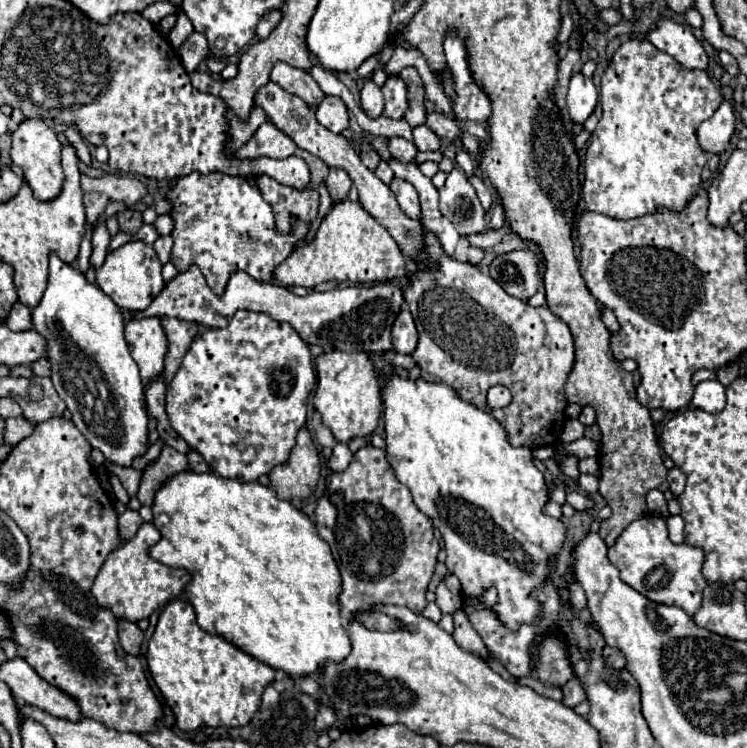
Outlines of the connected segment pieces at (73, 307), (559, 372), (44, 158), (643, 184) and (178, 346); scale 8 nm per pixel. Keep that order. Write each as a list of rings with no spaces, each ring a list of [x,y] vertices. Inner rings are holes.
[[[54,253],[50,255],[50,275],[48,287],[44,291],[38,307],[32,309],[32,323],[38,333],[42,333],[48,343],[48,357],[52,359],[52,383],[58,395],[64,399],[74,425],[98,449],[106,461],[120,467],[130,467],[132,461],[148,451],[148,405],[144,397],[144,385],[136,361],[132,359],[128,345],[124,341],[124,319],[122,311],[100,291],[100,287],[90,285],[84,275],[76,271],[74,265],[60,261]]]
[[[424,233],[424,253],[420,255],[418,269],[412,277],[412,283],[404,289],[404,299],[414,315],[418,327],[418,347],[412,353],[412,359],[418,361],[422,369],[422,379],[430,383],[446,381],[460,399],[468,403],[476,403],[482,411],[494,415],[500,425],[508,431],[508,443],[512,447],[544,447],[554,445],[560,439],[560,433],[566,425],[566,395],[564,383],[574,365],[574,341],[568,325],[552,315],[548,307],[530,307],[526,301],[520,301],[508,295],[488,273],[480,271],[476,265],[456,261],[442,251],[436,235]],[[438,263],[436,271],[424,271],[424,265]],[[444,375],[452,375],[452,381],[444,379]],[[492,385],[504,385],[512,393],[512,403],[504,409],[492,409],[486,403],[486,393]]]
[[[26,119],[18,125],[18,129],[12,133],[12,161],[22,167],[26,183],[32,187],[36,199],[40,201],[52,201],[62,191],[64,183],[64,171],[60,165],[60,141],[42,119]]]
[[[626,41],[600,81],[602,119],[592,131],[584,159],[588,211],[634,219],[656,211],[682,211],[698,193],[704,167],[716,171],[720,155],[702,151],[696,129],[720,107],[722,93],[700,69],[684,69],[650,41]]]
[[[162,317],[162,327],[168,335],[168,353],[164,359],[164,383],[170,383],[172,377],[176,375],[190,343],[194,341],[194,337],[198,335],[198,325],[190,323],[190,321],[180,321],[180,319],[170,319],[170,317]]]

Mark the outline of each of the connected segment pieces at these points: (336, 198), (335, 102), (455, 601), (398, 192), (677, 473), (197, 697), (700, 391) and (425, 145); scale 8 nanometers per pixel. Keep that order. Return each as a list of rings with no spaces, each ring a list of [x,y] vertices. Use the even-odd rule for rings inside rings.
[[[330,169],[328,177],[326,177],[326,187],[328,187],[328,193],[332,197],[332,203],[340,203],[348,197],[348,191],[352,187],[352,181],[348,177],[348,173],[344,169]]]
[[[324,97],[316,107],[316,117],[332,133],[344,133],[348,129],[348,109],[340,97]]]
[[[444,581],[436,589],[436,605],[440,607],[442,613],[454,613],[462,609],[462,598],[460,595],[454,595],[444,585]]]
[[[392,179],[392,183],[390,183],[390,191],[394,193],[394,197],[396,197],[396,201],[398,201],[398,205],[400,205],[400,209],[408,215],[408,217],[412,217],[412,219],[422,219],[422,213],[420,213],[420,203],[418,203],[418,193],[416,193],[416,189],[412,187],[412,183],[408,183],[408,181],[404,181],[404,179]]]
[[[678,467],[670,469],[670,473],[668,473],[668,485],[670,485],[670,491],[674,495],[680,495],[684,491],[684,485],[686,485],[686,475]]]
[[[174,599],[164,607],[164,611],[158,617],[156,631],[150,639],[146,657],[148,657],[148,669],[154,683],[158,685],[170,709],[174,711],[178,727],[185,732],[196,731],[200,727],[231,728],[248,725],[248,721],[252,719],[252,715],[260,705],[262,691],[266,689],[268,683],[274,681],[274,673],[276,673],[270,665],[256,661],[254,657],[246,655],[244,651],[224,641],[222,637],[204,631],[196,623],[194,607],[186,599]]]
[[[702,381],[694,389],[692,405],[708,411],[708,413],[718,413],[726,407],[726,387],[720,381]]]
[[[418,125],[412,129],[412,133],[414,133],[414,145],[418,147],[418,151],[438,151],[440,149],[440,139],[430,127]]]

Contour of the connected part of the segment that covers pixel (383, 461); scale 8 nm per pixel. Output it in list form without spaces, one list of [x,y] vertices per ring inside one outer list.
[[[372,445],[362,447],[360,451],[354,453],[352,463],[350,463],[344,471],[332,475],[330,485],[328,485],[328,491],[320,497],[318,507],[316,507],[316,529],[318,529],[320,537],[330,545],[332,555],[334,555],[334,559],[336,559],[336,563],[338,563],[340,573],[342,573],[340,605],[342,605],[342,621],[344,621],[344,625],[348,625],[350,621],[356,619],[356,621],[360,621],[360,623],[362,623],[364,627],[368,627],[368,629],[380,629],[380,631],[388,631],[388,629],[394,631],[394,629],[400,629],[402,623],[384,623],[384,613],[372,609],[374,605],[380,605],[380,603],[382,603],[382,605],[402,605],[402,607],[412,609],[414,613],[422,613],[422,611],[424,611],[424,607],[426,607],[426,587],[428,587],[430,577],[432,577],[432,573],[434,573],[434,567],[436,567],[436,555],[438,555],[438,551],[440,551],[440,543],[438,543],[438,539],[434,537],[432,521],[412,503],[412,495],[410,495],[408,487],[404,487],[404,485],[396,479],[394,471],[392,471],[392,465],[390,465],[388,459],[386,459],[386,451],[384,451],[384,449],[376,449],[376,447],[372,447]]]

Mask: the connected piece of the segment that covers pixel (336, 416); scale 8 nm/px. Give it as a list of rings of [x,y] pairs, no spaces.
[[[330,351],[316,357],[318,387],[314,393],[314,407],[322,415],[322,423],[332,429],[334,437],[348,443],[360,435],[372,435],[382,417],[382,393],[376,367],[368,353]]]

